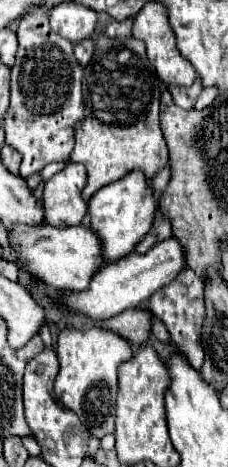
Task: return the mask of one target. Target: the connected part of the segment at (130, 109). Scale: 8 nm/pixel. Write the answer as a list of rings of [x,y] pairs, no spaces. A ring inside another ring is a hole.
[[[104,34],[96,40],[96,52],[92,62],[84,68],[84,104],[86,118],[80,126],[76,126],[76,146],[72,150],[72,162],[80,162],[86,166],[88,182],[82,190],[82,198],[90,200],[94,192],[102,186],[122,180],[126,174],[140,170],[146,180],[152,180],[166,164],[168,164],[168,148],[162,138],[160,122],[158,122],[158,106],[160,106],[160,78],[154,66],[148,62],[144,42],[136,38],[126,40],[110,40]]]

